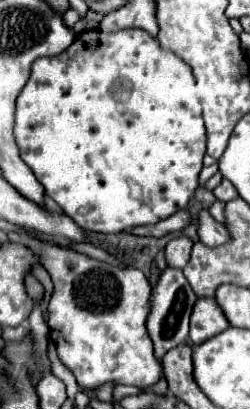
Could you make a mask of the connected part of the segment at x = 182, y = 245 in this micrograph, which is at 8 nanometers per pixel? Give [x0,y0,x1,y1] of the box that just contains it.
[166,236,192,268]

